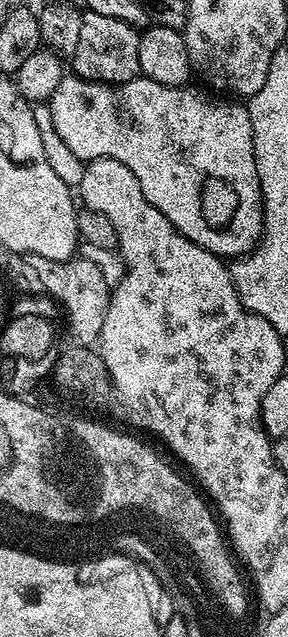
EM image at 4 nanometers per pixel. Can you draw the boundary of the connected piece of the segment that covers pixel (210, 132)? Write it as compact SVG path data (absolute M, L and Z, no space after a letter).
M74 74L64 75L62 82L58 84L57 90L53 90L49 101L49 107L53 114L53 126L57 129L57 135L65 141L65 146L77 154L85 162L100 160L101 158L113 158L129 170L133 170L133 178L141 182L141 190L169 222L185 238L197 242L205 250L209 250L213 255L220 258L238 258L245 256L249 252L255 251L255 245L259 243L263 234L263 195L259 189L259 179L257 178L257 162L255 161L255 151L253 150L253 126L247 113L247 105L243 102L231 102L235 104L226 104L226 99L216 98L214 95L206 96L203 92L198 92L192 86L174 88L173 86L161 86L161 82L153 82L146 78L138 78L124 84L104 84L95 83L91 80L83 80Z

